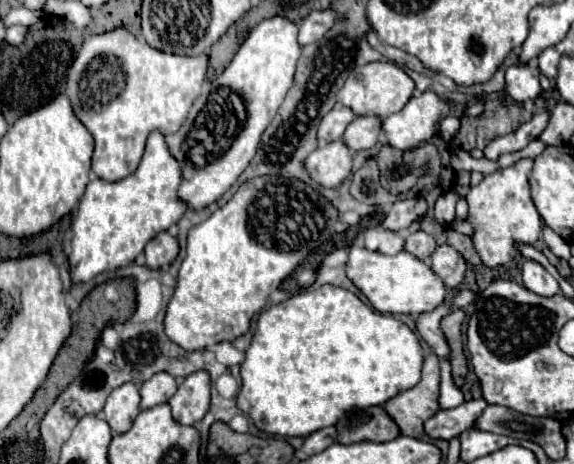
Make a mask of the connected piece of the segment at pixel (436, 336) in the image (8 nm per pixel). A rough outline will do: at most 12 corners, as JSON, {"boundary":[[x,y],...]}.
{"boundary":[[446,303],[418,315],[416,329],[438,357],[448,357],[440,319],[450,313]]}

